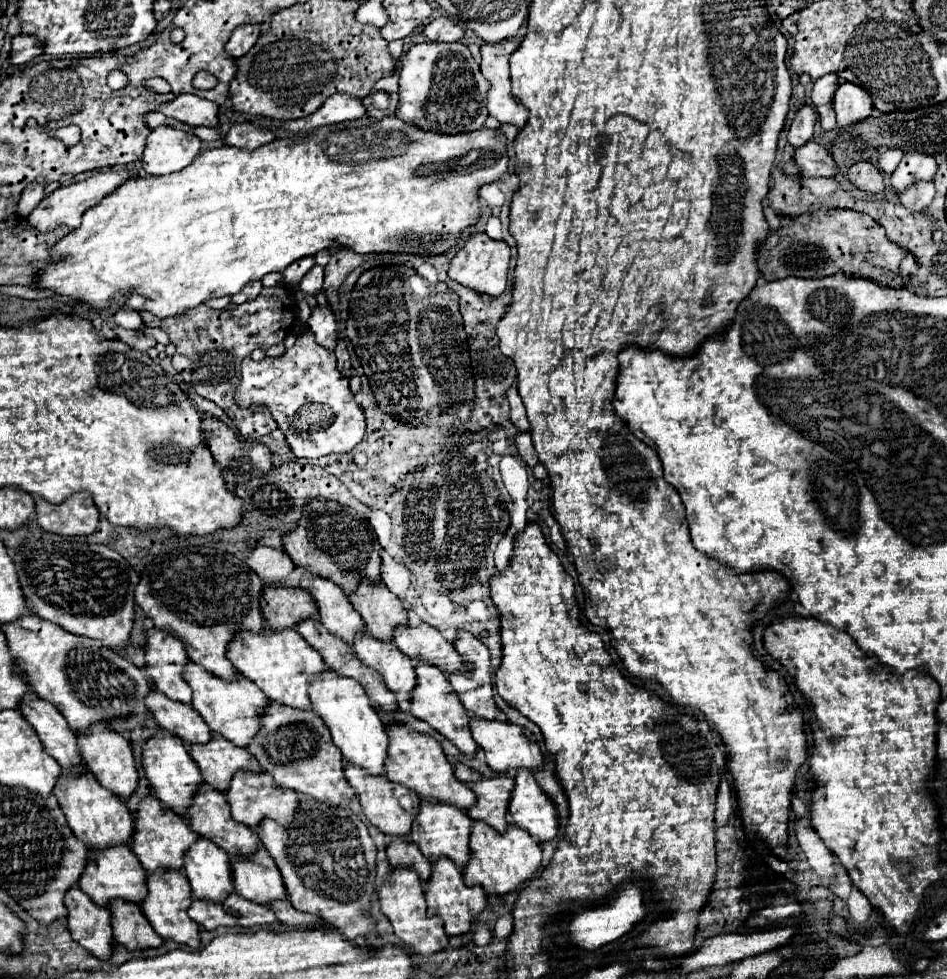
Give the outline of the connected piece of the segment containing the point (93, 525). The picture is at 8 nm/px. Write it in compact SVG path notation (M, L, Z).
M77 493L61 505L51 505L45 499L35 499L37 523L55 535L87 537L97 531L99 511L89 493Z

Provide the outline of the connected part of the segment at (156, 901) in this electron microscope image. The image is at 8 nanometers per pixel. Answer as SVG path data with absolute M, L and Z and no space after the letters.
M151 873L147 883L149 883L149 893L147 893L145 901L141 903L141 909L143 909L145 917L149 919L151 927L155 929L155 933L165 939L173 939L177 943L197 949L201 945L199 943L199 925L187 915L187 909L193 903L191 887L187 885L187 877L183 873Z

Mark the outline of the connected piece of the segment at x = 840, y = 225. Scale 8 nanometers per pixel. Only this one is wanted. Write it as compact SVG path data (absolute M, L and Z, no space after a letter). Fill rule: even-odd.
M817 209L813 215L791 219L781 231L767 235L759 245L759 271L767 281L785 277L827 277L839 271L849 275L871 277L879 285L891 285L899 275L899 265L907 251L889 241L885 229L879 227L869 215L849 209Z

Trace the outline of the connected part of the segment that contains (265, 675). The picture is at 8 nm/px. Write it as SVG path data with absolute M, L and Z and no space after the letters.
M263 631L259 635L237 633L237 637L233 637L227 649L227 659L235 665L235 669L243 677L251 679L271 701L289 705L299 711L313 709L307 695L307 685L313 677L319 677L325 671L325 663L323 657L297 631L287 633Z

